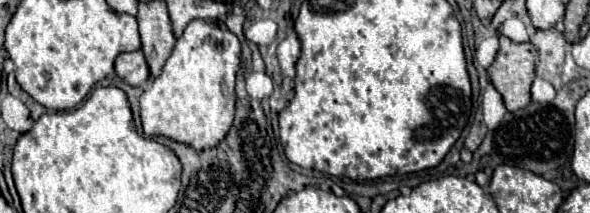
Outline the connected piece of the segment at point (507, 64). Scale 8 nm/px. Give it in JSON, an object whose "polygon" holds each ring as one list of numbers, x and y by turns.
{"polygon":[[507,36,499,38,501,48,497,52,495,62,487,68,489,78,493,82,493,86,501,92,505,106,509,112,515,112,523,106,527,106,531,102,531,82,535,78,535,48,531,42,523,42,523,44,515,44,511,42]]}

